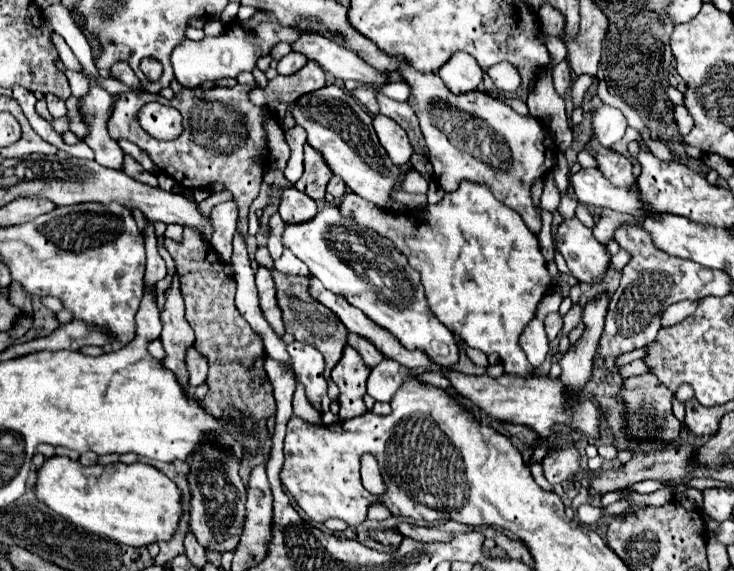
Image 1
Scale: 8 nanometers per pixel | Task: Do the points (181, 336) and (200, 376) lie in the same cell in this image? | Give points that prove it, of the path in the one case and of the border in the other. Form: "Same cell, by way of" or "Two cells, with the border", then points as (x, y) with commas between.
Two cells, with the border (190, 389), (188, 382), (189, 376), (186, 368), (185, 359), (187, 356), (187, 349), (190, 346), (194, 345)

